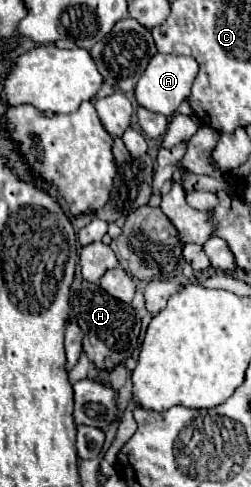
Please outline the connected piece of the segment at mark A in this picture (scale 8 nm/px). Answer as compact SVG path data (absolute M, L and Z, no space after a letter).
M157 53L151 59L151 63L147 65L147 69L141 75L141 79L137 81L137 87L135 87L137 103L141 107L145 107L147 111L153 111L153 113L161 113L165 117L171 117L177 111L177 107L181 105L181 101L185 101L189 97L193 79L197 77L197 69L199 69L199 65L191 57Z

